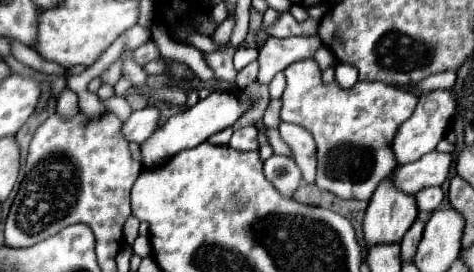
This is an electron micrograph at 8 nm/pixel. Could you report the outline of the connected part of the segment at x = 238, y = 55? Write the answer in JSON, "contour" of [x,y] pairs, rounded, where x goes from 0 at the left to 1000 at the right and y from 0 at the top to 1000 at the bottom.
{"contour":[[[502,176],[492,210],[494,246],[500,261],[504,261],[532,224],[542,221],[542,210],[542,176]]]}

